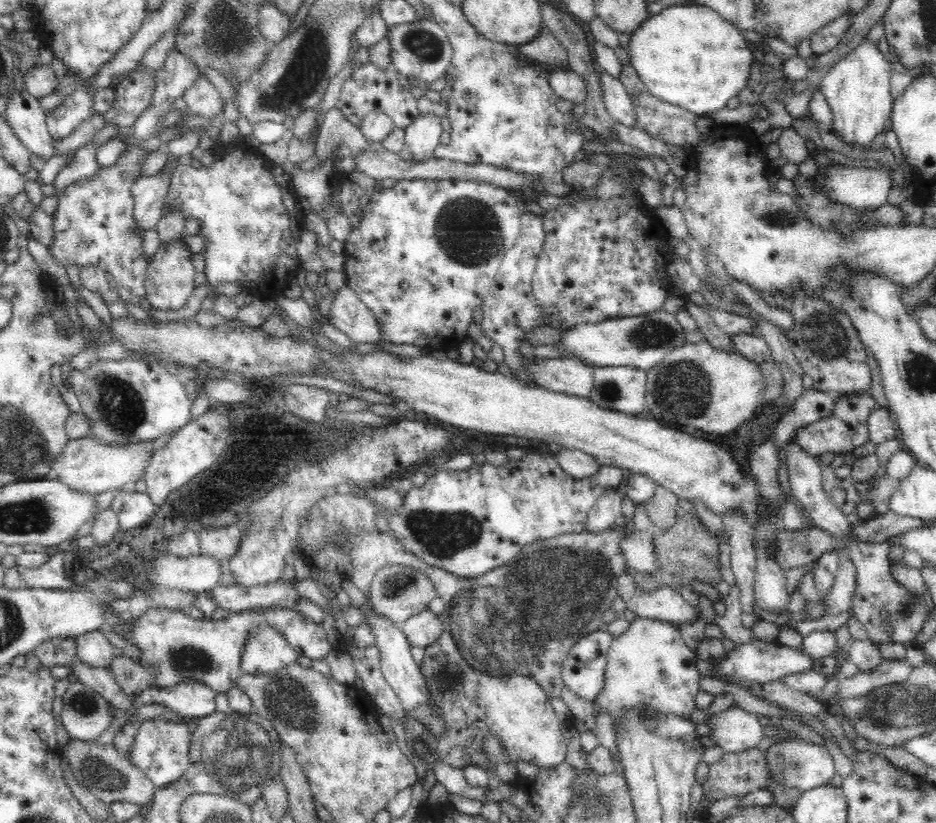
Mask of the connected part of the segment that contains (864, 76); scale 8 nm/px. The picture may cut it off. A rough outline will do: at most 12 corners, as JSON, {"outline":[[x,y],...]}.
{"outline":[[864,34],[821,80],[834,134],[863,149],[892,112],[886,60]]}

